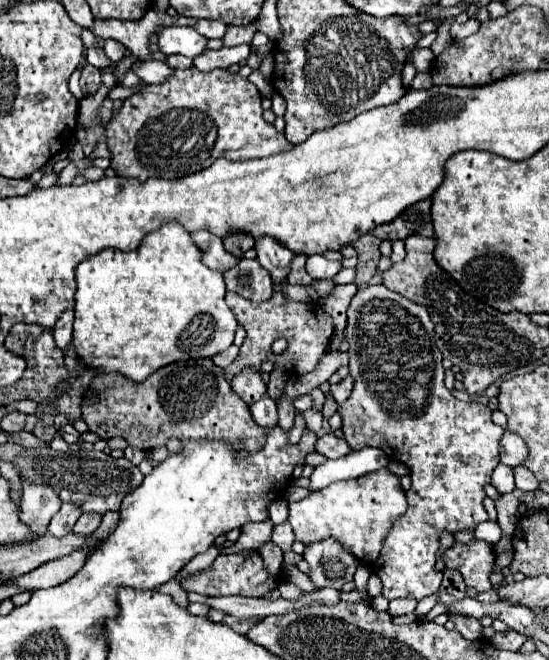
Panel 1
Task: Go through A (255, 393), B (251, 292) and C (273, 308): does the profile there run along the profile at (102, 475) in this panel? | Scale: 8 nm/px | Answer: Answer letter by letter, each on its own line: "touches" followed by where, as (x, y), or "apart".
A: apart
B: apart
C: apart

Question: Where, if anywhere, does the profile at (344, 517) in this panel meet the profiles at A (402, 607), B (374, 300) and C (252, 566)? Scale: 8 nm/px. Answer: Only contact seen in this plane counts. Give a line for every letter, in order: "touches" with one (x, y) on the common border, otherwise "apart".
A: apart
B: touches (391, 527)
C: apart

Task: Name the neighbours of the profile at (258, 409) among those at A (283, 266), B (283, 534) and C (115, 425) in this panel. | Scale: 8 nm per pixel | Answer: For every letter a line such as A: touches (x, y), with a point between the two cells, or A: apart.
A: apart
B: apart
C: touches (254, 420)

